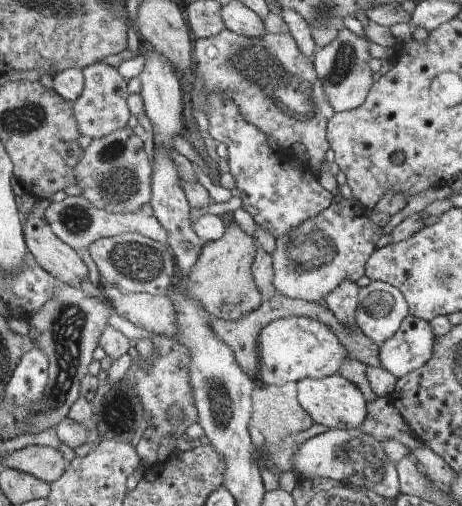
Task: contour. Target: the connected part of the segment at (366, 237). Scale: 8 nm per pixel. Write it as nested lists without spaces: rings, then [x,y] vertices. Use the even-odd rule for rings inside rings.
[[[337,195],[333,196],[333,203],[321,215],[305,220],[305,223],[293,228],[292,232],[279,236],[276,239],[277,248],[272,254],[273,280],[278,295],[315,303],[338,288],[343,280],[357,283],[365,275],[368,259],[376,250],[377,240],[382,236],[381,227],[369,218],[371,214],[372,210],[367,210],[365,204],[356,201],[353,196]]]

